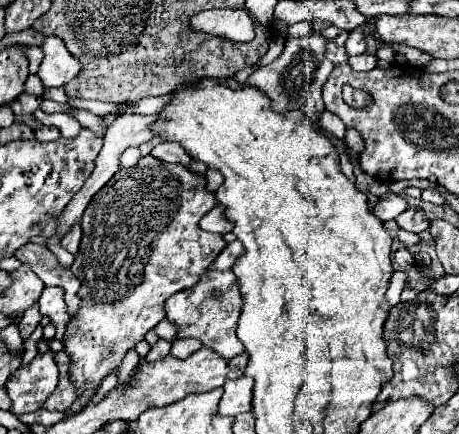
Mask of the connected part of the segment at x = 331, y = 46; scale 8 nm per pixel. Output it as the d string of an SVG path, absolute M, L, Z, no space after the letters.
M331 40L331 42L327 42L325 56L327 56L327 58L333 62L333 64L345 64L345 62L349 60L345 46L337 46L333 40Z

